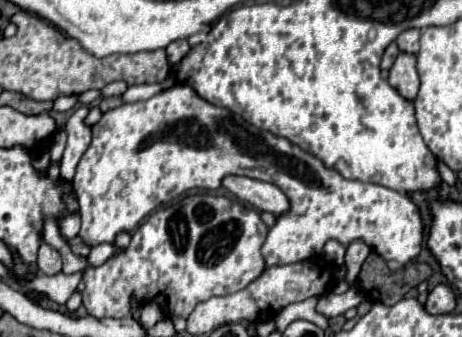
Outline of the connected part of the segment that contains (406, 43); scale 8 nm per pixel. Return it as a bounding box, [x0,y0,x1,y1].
[396,28,420,54]

